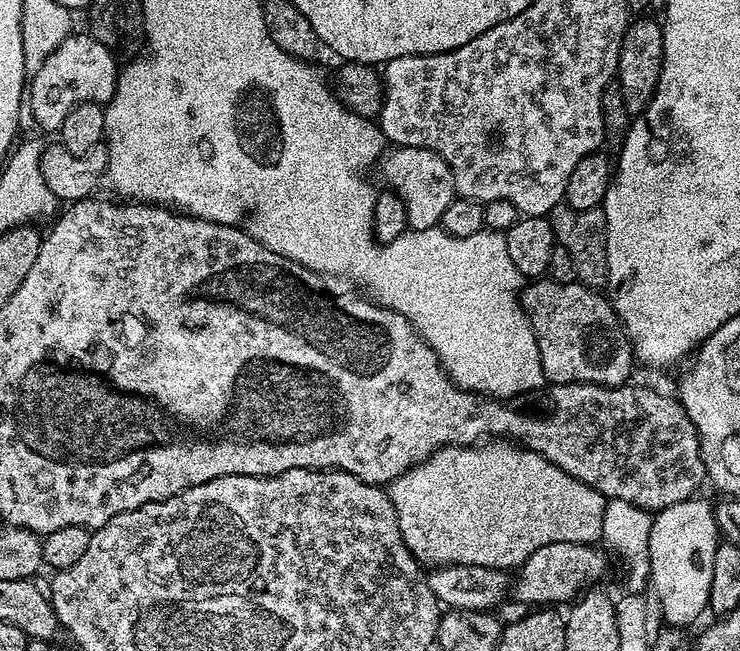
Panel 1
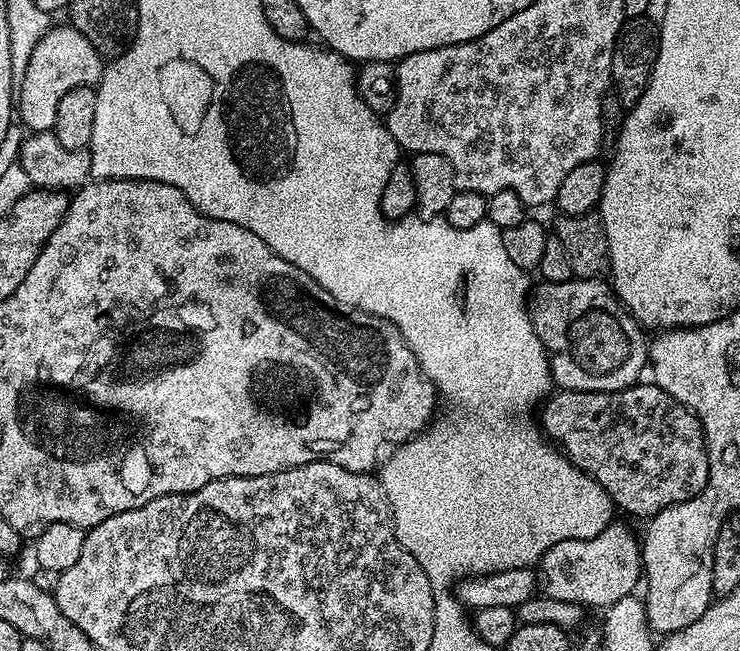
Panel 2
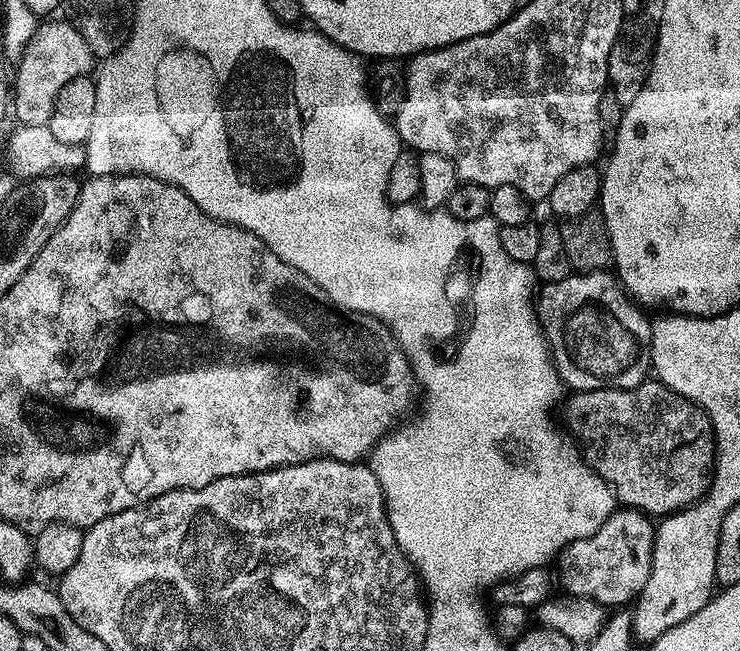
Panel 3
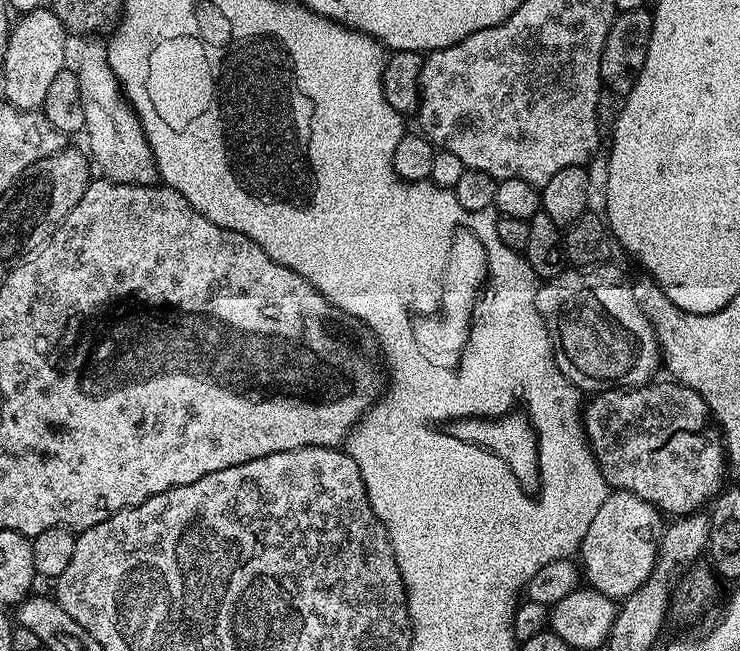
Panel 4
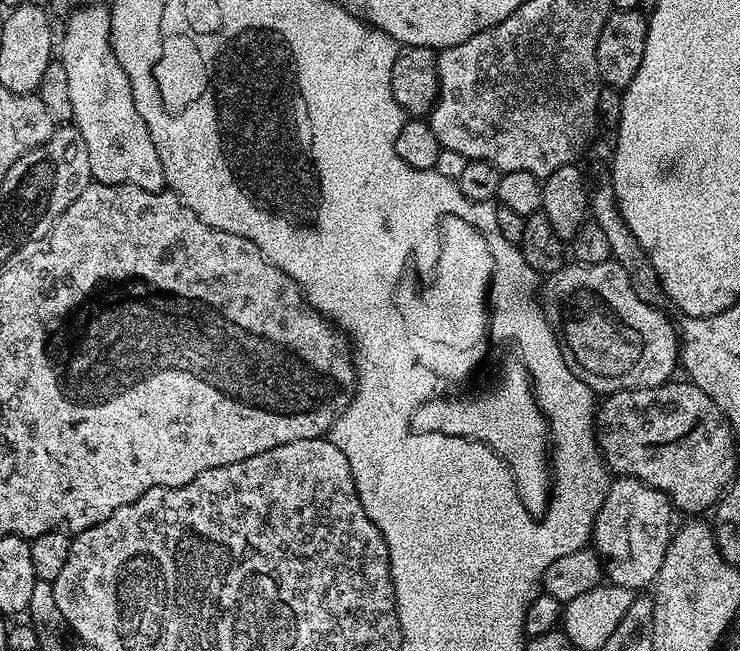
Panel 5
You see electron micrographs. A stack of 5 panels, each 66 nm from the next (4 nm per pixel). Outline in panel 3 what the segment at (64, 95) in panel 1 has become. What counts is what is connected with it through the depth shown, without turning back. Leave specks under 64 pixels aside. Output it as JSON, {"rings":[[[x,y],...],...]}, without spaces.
{"rings":[[[64,18],[51,20],[44,22],[49,24],[41,23],[37,27],[15,65],[16,72],[14,68],[14,95],[10,100],[10,108],[14,116],[16,112],[17,121],[26,126],[47,125],[58,92],[71,79],[85,75],[94,64],[92,51],[76,27]]]}

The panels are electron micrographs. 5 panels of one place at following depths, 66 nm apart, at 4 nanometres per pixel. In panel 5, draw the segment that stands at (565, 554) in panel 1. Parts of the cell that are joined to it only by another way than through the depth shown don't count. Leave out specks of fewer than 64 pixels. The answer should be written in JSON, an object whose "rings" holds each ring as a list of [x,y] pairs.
{"rings":[[[617,475],[608,485],[602,506],[592,527],[592,540],[606,573],[613,584],[644,590],[653,583],[668,545],[674,509],[668,496],[633,476]]]}

